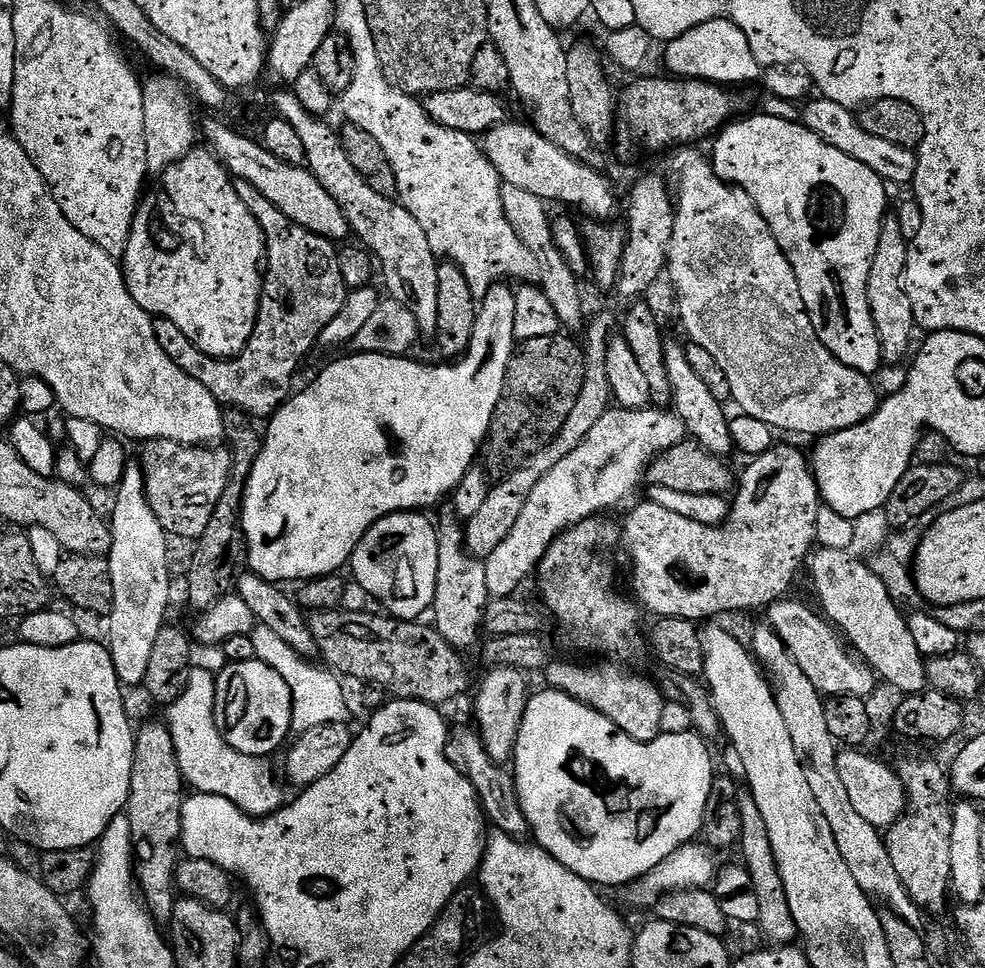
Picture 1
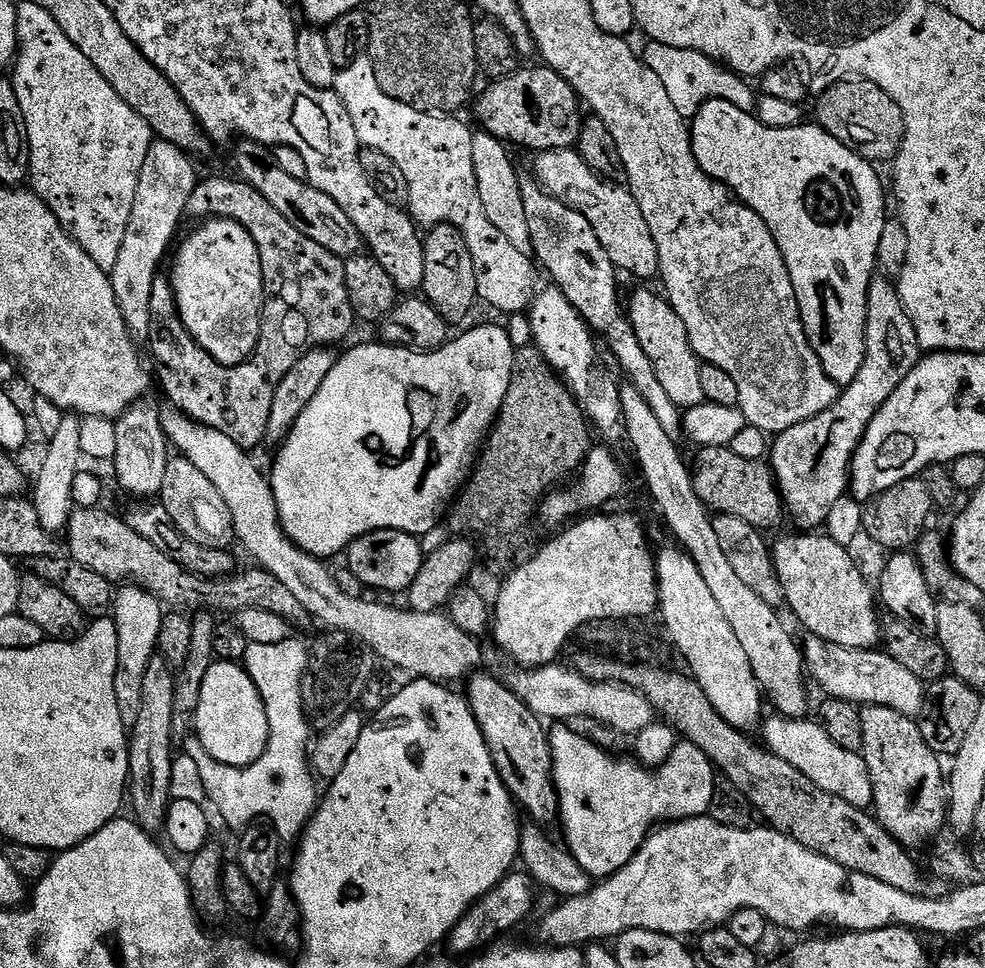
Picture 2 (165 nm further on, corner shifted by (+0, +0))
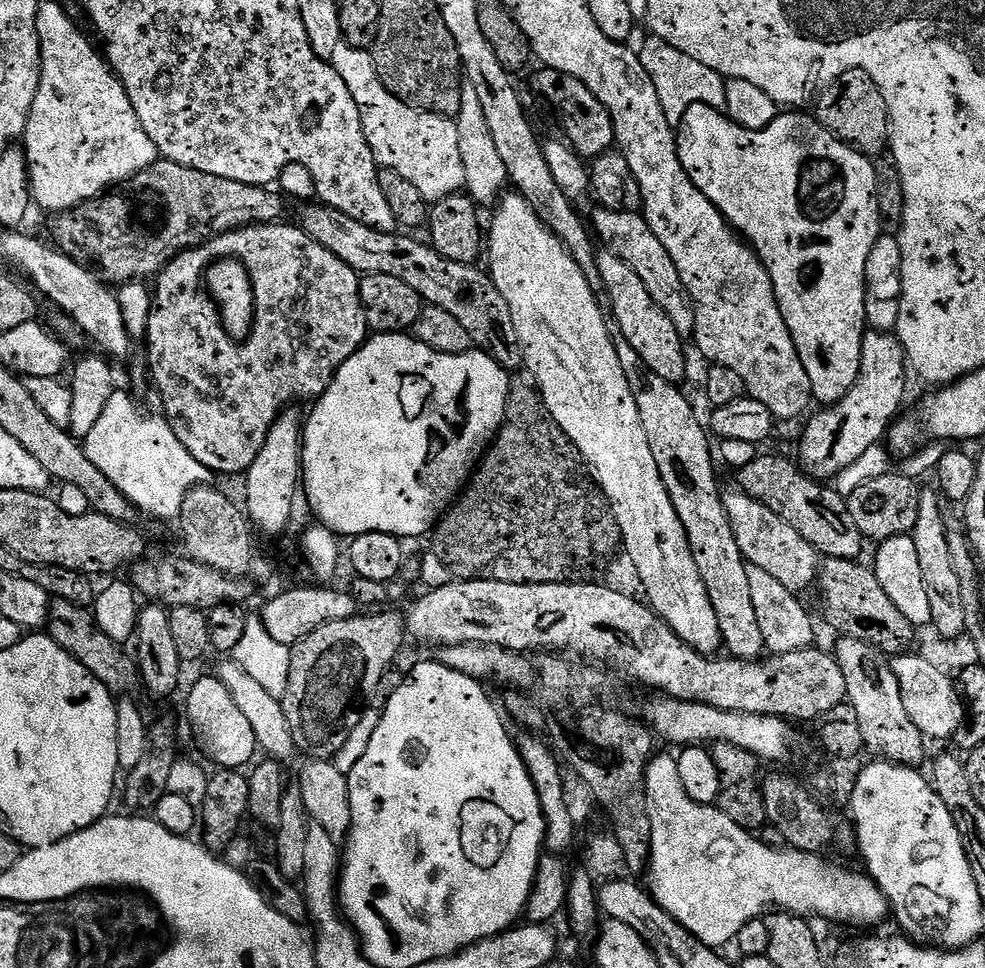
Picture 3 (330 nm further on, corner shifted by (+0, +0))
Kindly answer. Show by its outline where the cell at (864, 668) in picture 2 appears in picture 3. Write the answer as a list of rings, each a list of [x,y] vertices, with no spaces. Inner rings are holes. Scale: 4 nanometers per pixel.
[[[905,654],[891,661],[892,670],[902,692],[902,703],[910,722],[918,726],[920,733],[929,741],[951,741],[964,719],[962,697],[954,683],[953,677],[942,674],[936,667],[930,666],[919,654]]]

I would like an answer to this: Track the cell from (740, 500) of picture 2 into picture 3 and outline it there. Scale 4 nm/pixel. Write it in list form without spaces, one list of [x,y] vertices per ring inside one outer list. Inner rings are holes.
[[[758,454],[750,466],[742,466],[735,476],[740,483],[737,484],[739,491],[774,510],[782,522],[794,526],[794,530],[798,530],[798,534],[802,534],[802,538],[806,538],[806,542],[810,542],[821,557],[856,560],[859,552],[866,547],[858,526],[854,526],[854,518],[850,518],[847,499],[840,496],[835,487],[812,479],[795,459]]]

